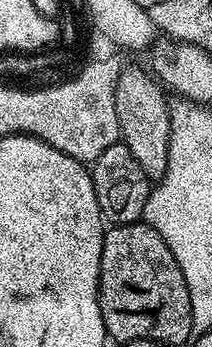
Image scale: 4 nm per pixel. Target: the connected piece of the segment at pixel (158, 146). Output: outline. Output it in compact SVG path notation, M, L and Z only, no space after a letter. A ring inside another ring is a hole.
M135 67L132 71L124 70L115 83L115 121L121 142L127 146L133 161L141 165L141 169L152 181L162 179L167 166L169 165L169 137L171 136L171 107L167 103L168 96L154 74L142 71Z

